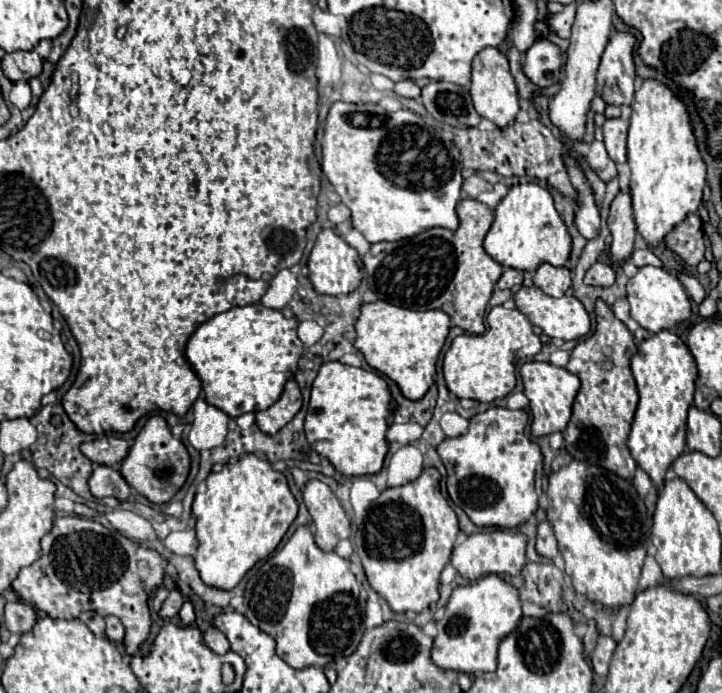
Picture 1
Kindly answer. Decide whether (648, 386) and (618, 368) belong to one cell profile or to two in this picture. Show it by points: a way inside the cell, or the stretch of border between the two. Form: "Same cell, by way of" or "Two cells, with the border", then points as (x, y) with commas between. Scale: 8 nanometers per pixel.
Two cells, with the border (636, 344), (637, 352), (631, 359), (630, 368), (637, 384), (639, 404), (635, 411), (635, 418), (631, 425), (629, 437)

